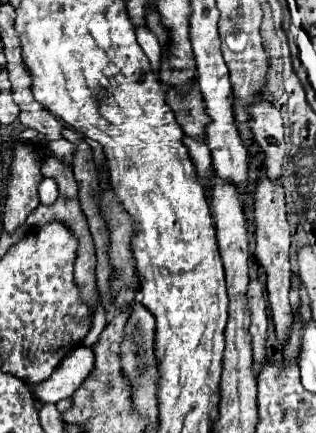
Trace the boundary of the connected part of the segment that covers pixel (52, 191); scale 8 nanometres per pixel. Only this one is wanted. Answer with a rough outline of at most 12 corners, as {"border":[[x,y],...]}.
{"border":[[52,178],[40,184],[42,204],[54,204],[58,198],[58,184]]}

